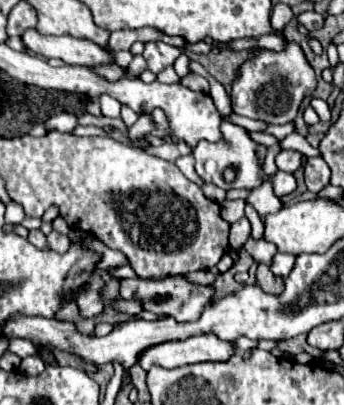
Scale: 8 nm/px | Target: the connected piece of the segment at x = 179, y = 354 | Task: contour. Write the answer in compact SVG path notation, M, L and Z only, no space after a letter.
M202 334L178 342L164 342L162 346L152 346L142 354L140 366L148 372L152 364L164 368L176 368L196 362L226 362L236 354L236 344L220 340L214 334Z

